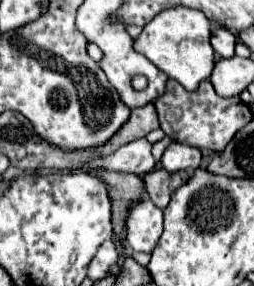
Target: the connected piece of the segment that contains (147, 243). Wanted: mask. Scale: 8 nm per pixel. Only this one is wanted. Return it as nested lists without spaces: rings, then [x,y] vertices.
[[[149,198],[135,204],[127,218],[127,244],[137,252],[155,250],[163,234],[163,212]]]

